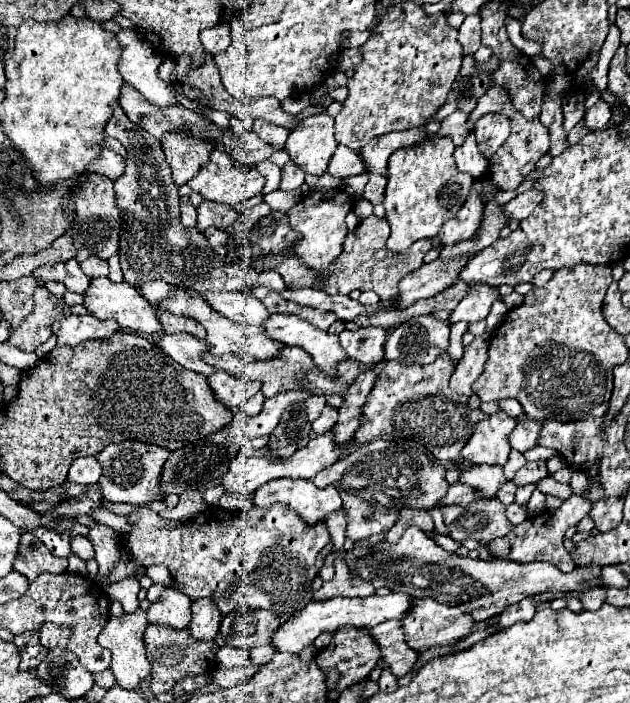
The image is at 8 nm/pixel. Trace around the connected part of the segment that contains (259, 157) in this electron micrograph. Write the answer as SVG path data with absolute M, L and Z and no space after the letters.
M254 130L246 134L236 134L236 132L226 132L222 138L224 152L232 158L234 166L254 166L274 154L274 150L264 144Z

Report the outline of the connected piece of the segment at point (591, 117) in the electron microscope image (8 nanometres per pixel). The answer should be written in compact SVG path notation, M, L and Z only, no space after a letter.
M600 98L600 100L598 100L598 104L594 104L592 108L588 108L588 110L586 110L586 114L582 116L582 120L580 120L580 122L582 122L590 132L598 132L598 130L606 128L606 124L608 124L608 120L610 120L610 116L612 116L610 106Z

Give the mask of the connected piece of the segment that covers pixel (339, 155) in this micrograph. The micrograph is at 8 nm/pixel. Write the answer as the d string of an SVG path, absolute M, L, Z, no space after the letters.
M340 144L330 160L328 174L336 178L346 178L346 176L356 176L364 172L366 172L366 164L362 164L362 156L358 156L358 152Z

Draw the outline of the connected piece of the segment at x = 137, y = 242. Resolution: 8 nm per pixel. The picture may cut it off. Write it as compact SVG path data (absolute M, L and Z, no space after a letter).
M118 102L112 104L114 114L110 122L106 124L106 134L114 136L122 142L126 148L126 172L122 178L114 182L116 190L116 204L122 210L122 232L120 232L120 264L124 272L124 280L132 286L138 286L140 282L146 280L166 280L168 284L174 284L178 288L188 288L188 290L210 290L210 292L226 292L226 290L242 290L246 284L254 284L254 278L248 280L246 270L234 268L234 266L224 266L220 258L210 250L206 238L202 232L194 228L184 228L180 224L180 196L178 196L178 186L174 184L170 176L170 166L166 162L166 156L162 152L162 146L158 138L150 136L144 128L138 128L138 124L130 122L130 118L124 114L122 106Z

